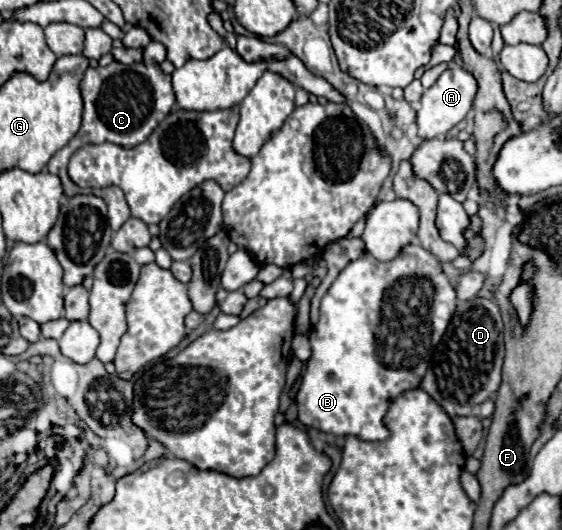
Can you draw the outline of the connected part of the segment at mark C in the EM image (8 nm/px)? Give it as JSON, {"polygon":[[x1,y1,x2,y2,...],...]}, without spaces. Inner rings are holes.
{"polygon":[[112,61,108,67,96,67,88,69,80,79,80,93,84,99,84,113,82,113,82,125,80,131,68,141,66,147,62,147,48,163,48,171,58,175,64,187,66,197,76,197,80,193,96,195,106,201,108,205,108,219,112,231,118,231,128,219,130,219,130,207,124,199,124,193,118,187,104,187,104,189,80,189,76,183,68,179,66,165,70,155,88,145,88,143,114,143,126,149,136,147,138,143,146,141,150,133,158,127,158,123,168,117,172,105,174,105,174,91,170,83,170,75,164,75,160,71,160,65,122,65]]}

